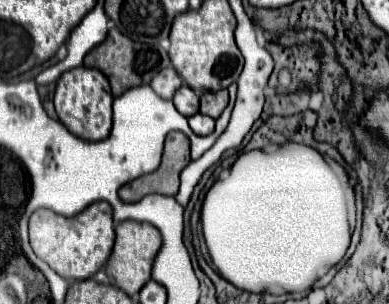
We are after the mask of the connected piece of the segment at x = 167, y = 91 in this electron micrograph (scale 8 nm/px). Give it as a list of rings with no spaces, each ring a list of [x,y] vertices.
[[[168,66],[168,68],[160,70],[160,72],[152,78],[150,86],[152,86],[152,90],[154,90],[158,96],[162,96],[164,100],[172,100],[174,92],[182,86],[182,78],[178,76],[178,72],[174,72],[172,66]]]

